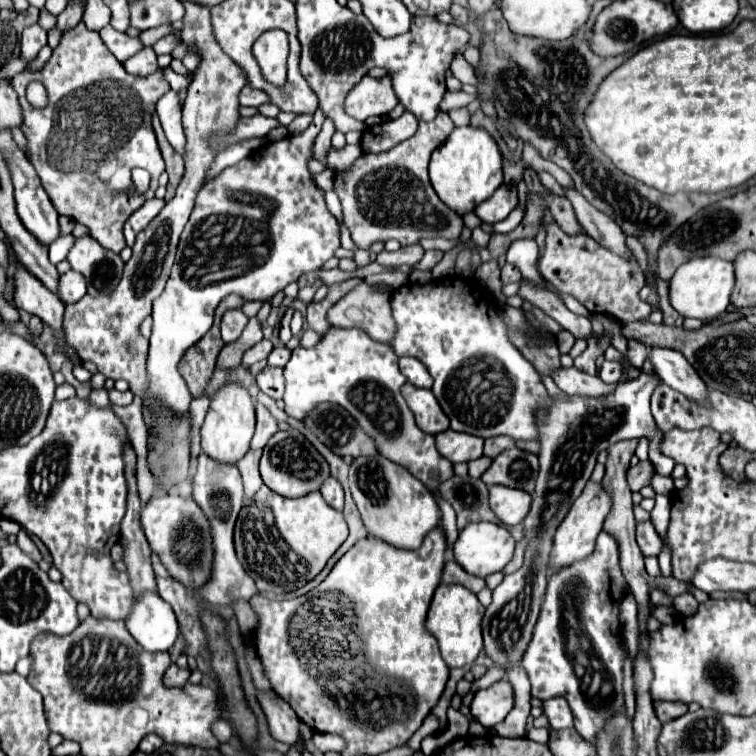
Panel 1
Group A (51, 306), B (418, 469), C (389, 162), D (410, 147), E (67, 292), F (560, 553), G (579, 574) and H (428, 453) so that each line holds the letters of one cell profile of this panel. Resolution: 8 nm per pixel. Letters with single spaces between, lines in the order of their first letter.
A
B H
C D
E
F
G

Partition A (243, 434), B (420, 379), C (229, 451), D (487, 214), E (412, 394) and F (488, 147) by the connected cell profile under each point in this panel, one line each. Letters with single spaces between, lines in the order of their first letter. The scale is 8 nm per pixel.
A C
B
D
E
F

